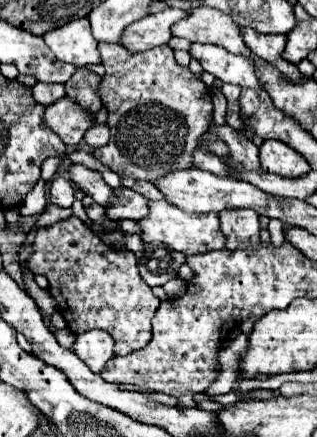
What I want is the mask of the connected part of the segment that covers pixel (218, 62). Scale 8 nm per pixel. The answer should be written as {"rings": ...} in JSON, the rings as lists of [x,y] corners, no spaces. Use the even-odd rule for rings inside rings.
{"rings":[[[191,43],[189,53],[201,63],[201,67],[207,73],[215,75],[223,83],[253,87],[253,89],[261,87],[253,71],[253,59],[247,59],[243,55],[233,55],[233,53],[227,53],[223,47],[205,45],[205,43]]]}

